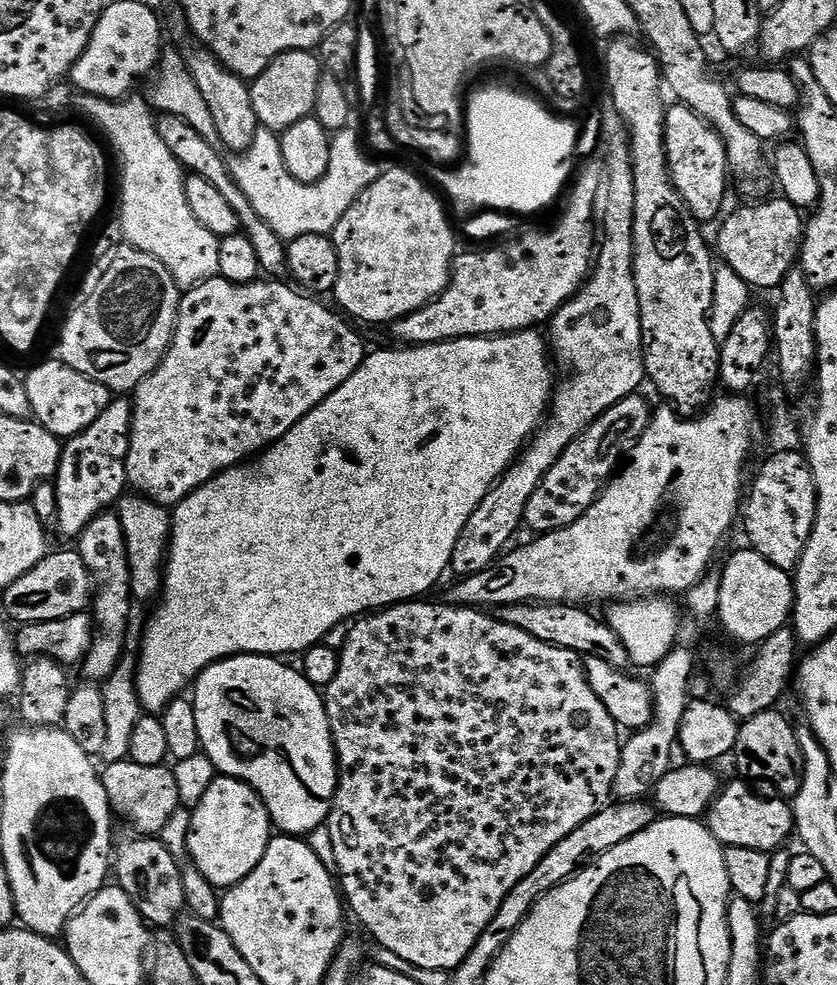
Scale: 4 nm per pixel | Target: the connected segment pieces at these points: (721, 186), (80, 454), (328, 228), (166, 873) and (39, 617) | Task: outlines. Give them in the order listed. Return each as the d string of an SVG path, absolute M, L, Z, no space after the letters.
M679 102L667 109L664 118L664 145L668 151L668 173L674 186L684 195L686 206L701 222L721 215L724 195L728 192L728 159L726 146L712 125L707 124L698 113Z
M113 398L97 420L82 434L67 437L60 450L60 465L54 477L56 518L54 527L64 536L79 538L82 530L101 512L109 511L125 495L128 475L126 458L132 433L132 401Z
M349 126L332 136L330 170L326 170L324 177L313 184L298 182L298 178L286 170L277 133L267 130L257 132L247 152L231 161L232 176L242 186L246 198L250 198L250 206L254 206L256 213L269 224L281 229L297 227L299 234L331 236L338 222L342 222L342 214L358 202L361 194L380 177L382 171L381 165L376 165L364 153L361 133L359 136L354 129Z
M135 838L117 847L114 852L114 880L134 902L144 919L153 929L168 930L185 911L182 864L172 857L170 850L159 838Z
M52 550L42 562L38 562L38 566L34 566L34 570L22 574L18 582L3 589L2 596L9 621L17 620L17 625L20 626L50 622L85 611L94 599L94 581L88 572L86 562L82 562L79 551Z

